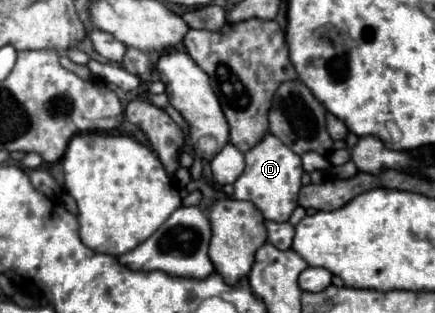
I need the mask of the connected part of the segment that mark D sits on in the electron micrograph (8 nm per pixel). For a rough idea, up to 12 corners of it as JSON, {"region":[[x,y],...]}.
{"region":[[267,133],[245,153],[233,197],[287,221],[301,157]]}

